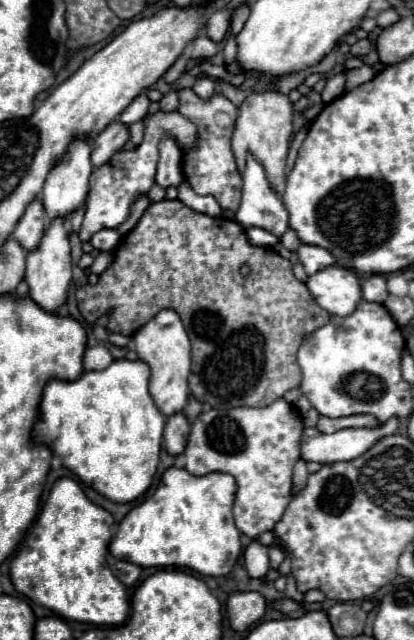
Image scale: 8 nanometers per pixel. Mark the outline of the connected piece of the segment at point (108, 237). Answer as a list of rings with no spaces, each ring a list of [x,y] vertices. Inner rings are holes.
[[[99,230],[89,242],[93,248],[101,250],[101,252],[113,252],[113,248],[117,248],[119,244],[119,232],[117,230]]]

